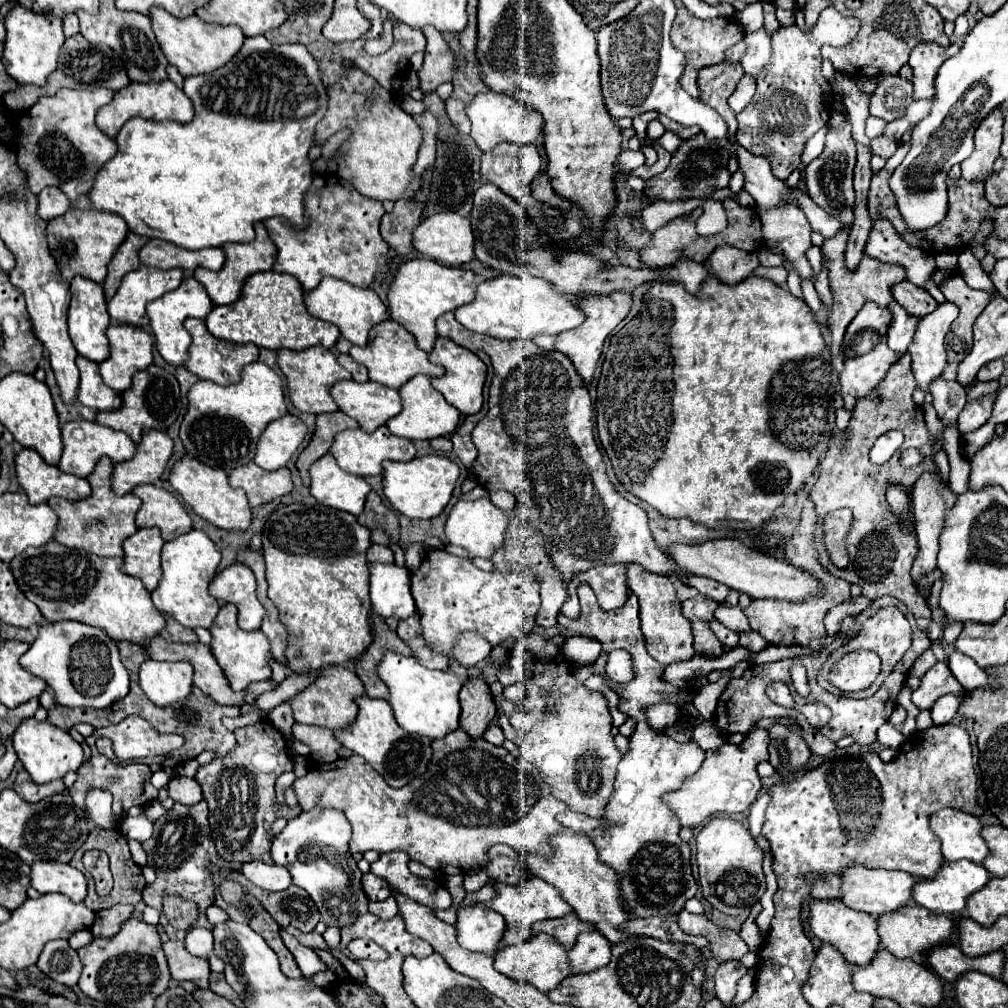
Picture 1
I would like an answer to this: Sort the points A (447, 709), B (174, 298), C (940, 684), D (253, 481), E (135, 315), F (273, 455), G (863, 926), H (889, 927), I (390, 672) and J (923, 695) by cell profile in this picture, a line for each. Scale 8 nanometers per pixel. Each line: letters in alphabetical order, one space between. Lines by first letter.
A I
B
C J
D
E
F
G
H

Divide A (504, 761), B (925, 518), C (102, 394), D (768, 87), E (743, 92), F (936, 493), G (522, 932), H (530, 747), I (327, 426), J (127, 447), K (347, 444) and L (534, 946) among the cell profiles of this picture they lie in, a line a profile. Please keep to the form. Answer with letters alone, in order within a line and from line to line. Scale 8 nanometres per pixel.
A
B F
C
D
E
G
H
I
J
K
L

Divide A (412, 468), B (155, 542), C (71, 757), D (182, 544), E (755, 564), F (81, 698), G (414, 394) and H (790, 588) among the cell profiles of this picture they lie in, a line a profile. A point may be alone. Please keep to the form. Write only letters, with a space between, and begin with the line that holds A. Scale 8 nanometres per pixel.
A
B
C
D
E H
F
G

